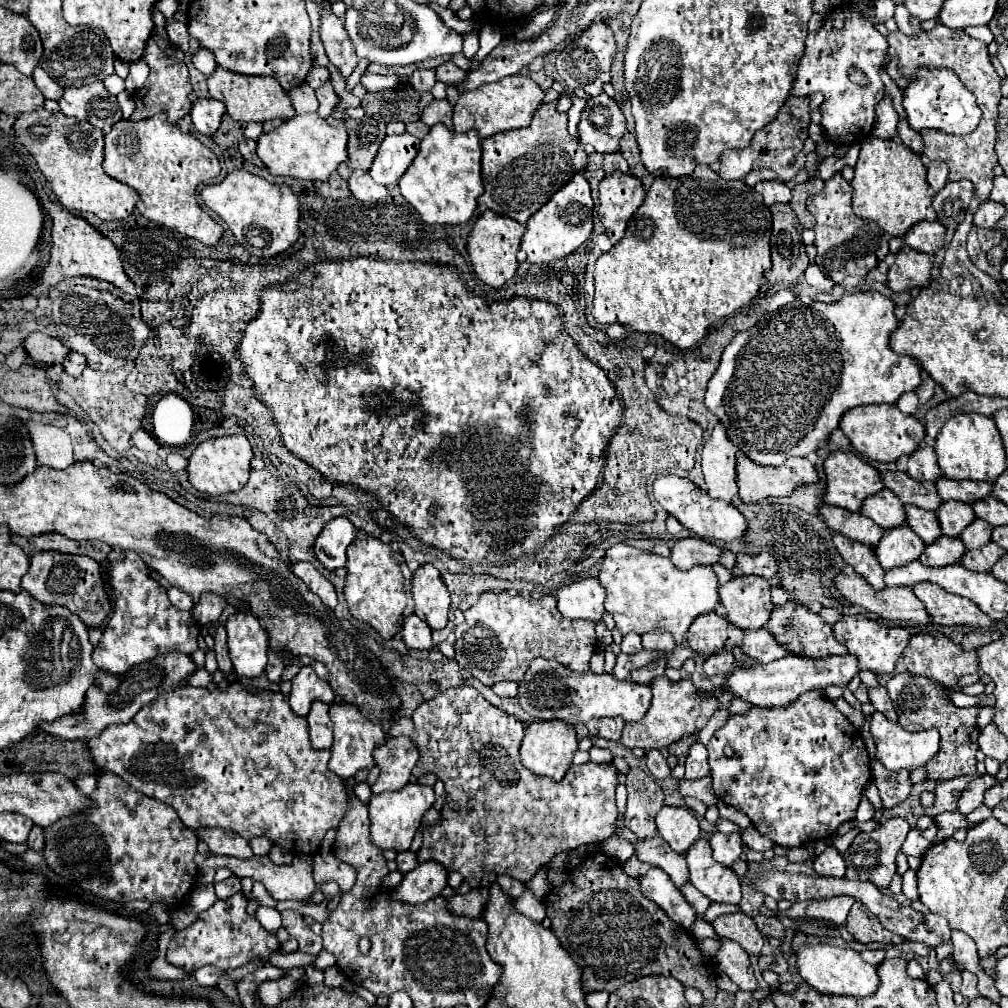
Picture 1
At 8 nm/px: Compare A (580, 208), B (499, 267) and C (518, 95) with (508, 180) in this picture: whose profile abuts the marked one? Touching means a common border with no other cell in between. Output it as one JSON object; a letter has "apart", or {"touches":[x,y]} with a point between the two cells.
{"A":{"touches":[552,194]},"B":{"touches":[506,216]},"C":{"touches":[516,128]}}

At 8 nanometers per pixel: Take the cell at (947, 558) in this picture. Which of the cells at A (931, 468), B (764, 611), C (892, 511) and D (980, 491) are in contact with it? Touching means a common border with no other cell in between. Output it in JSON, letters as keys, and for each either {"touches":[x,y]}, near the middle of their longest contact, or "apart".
{"A":"apart","B":"apart","C":"apart","D":"apart"}

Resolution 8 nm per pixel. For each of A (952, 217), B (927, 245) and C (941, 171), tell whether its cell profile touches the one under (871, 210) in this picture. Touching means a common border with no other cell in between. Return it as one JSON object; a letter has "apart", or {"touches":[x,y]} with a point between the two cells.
{"A":{"touches":[933,207]},"B":{"touches":[916,223]},"C":{"touches":[927,181]}}

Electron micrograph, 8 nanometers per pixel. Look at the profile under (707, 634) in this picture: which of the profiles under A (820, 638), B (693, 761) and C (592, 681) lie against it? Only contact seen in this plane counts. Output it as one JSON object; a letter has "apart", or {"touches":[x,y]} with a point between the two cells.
{"A":"apart","B":"apart","C":"apart"}

